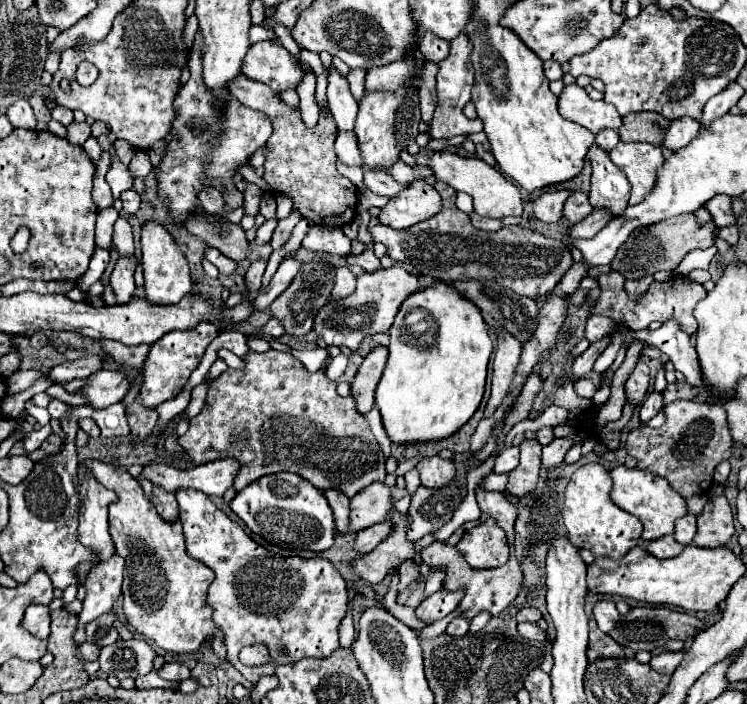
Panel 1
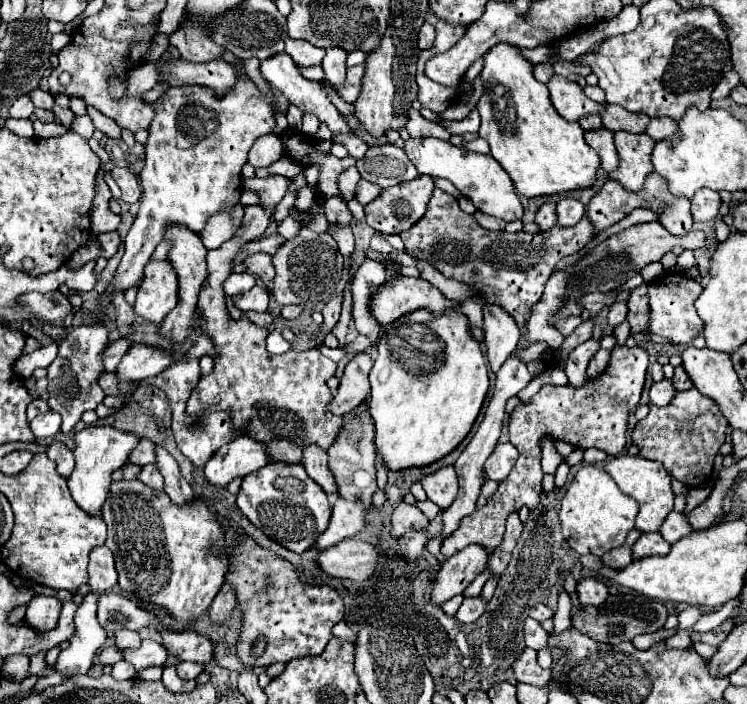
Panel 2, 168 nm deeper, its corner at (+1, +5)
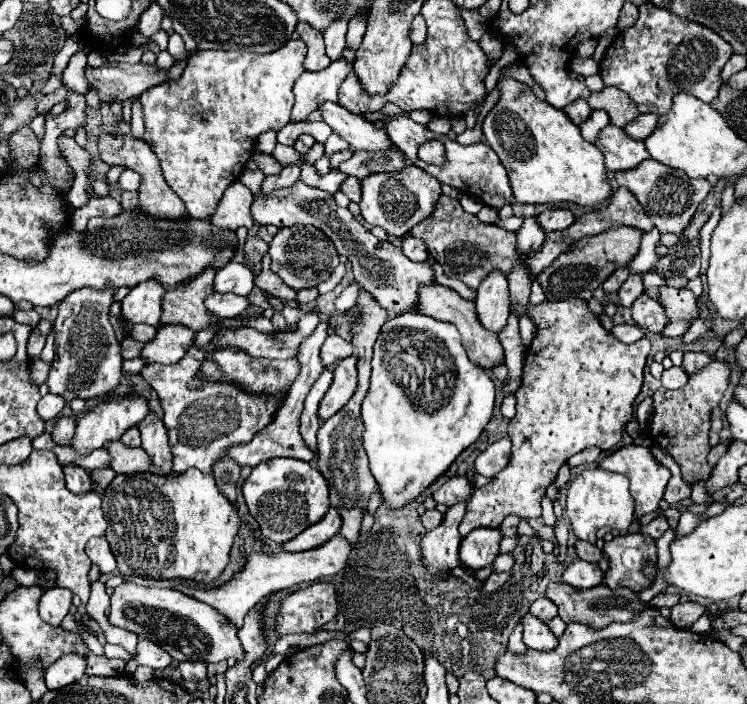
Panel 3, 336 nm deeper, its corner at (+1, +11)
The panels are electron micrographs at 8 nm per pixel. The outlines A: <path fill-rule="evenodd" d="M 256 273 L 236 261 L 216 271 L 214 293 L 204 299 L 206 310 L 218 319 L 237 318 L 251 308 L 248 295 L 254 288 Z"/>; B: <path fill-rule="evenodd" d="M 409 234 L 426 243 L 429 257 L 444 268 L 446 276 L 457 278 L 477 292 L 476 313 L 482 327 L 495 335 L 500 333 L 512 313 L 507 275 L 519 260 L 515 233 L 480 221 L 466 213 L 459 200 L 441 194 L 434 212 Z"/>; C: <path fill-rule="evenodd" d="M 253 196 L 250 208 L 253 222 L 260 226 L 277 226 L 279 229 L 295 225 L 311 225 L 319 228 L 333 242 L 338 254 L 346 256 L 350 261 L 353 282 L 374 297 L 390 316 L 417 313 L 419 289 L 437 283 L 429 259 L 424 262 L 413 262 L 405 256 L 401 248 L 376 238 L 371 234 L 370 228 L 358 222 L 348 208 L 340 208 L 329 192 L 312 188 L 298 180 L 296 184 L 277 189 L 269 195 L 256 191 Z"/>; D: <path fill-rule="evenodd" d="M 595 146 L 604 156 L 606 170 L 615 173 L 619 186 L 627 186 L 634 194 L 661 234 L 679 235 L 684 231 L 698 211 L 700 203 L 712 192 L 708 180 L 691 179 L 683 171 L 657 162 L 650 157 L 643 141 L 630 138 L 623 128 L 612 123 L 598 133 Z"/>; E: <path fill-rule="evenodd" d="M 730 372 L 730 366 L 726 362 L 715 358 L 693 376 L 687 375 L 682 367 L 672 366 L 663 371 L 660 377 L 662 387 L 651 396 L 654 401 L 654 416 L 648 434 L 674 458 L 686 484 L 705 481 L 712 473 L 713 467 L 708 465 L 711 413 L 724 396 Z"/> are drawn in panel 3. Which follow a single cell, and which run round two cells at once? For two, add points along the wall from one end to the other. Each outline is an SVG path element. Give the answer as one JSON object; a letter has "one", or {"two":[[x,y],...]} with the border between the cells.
{"A":{"two":[[214,293],[230,292],[246,297]]},"B":{"two":[[506,275],[496,268],[479,283],[476,290]]},"C":"one","D":{"two":[[650,158],[643,159],[635,167],[618,170],[615,173]]},"E":{"two":[[689,376],[687,381],[680,387],[675,389],[662,387]]}}

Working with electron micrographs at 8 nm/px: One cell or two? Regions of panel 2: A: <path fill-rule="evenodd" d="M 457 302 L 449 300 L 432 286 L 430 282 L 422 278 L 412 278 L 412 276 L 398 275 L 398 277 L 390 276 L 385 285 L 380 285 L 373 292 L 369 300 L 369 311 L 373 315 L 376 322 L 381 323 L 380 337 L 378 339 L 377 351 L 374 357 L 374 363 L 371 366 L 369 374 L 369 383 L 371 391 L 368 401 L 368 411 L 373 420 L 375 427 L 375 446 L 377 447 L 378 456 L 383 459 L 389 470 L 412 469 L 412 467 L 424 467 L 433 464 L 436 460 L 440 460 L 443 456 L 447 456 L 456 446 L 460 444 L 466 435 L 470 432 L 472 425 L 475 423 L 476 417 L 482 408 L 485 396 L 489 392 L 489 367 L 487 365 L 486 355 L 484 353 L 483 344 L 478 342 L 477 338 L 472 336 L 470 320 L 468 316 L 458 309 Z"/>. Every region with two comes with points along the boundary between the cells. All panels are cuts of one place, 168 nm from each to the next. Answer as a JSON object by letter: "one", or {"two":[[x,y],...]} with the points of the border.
{"A":{"two":[[457,308],[448,308],[441,313],[433,313],[424,308],[414,309],[382,328]]}}

